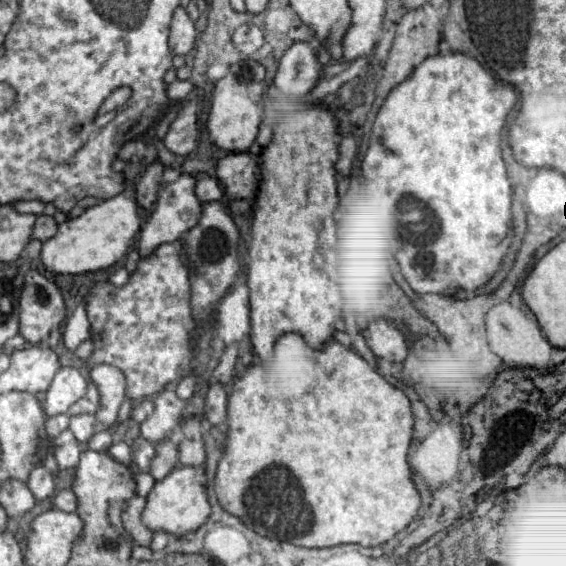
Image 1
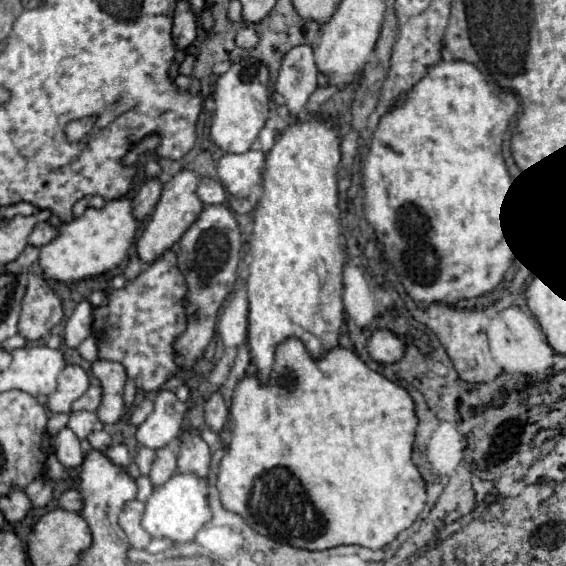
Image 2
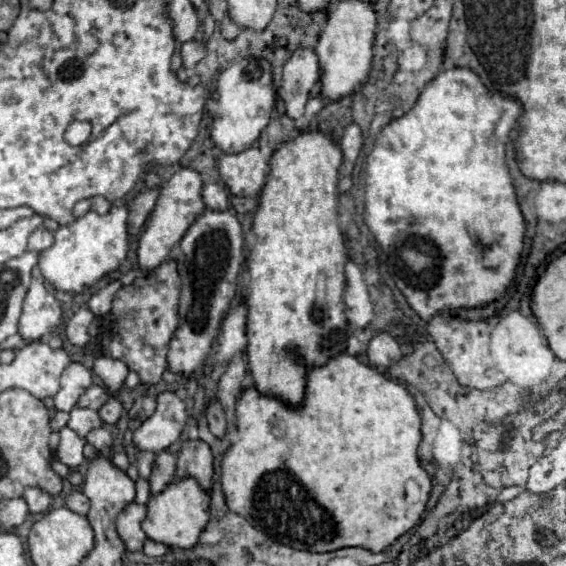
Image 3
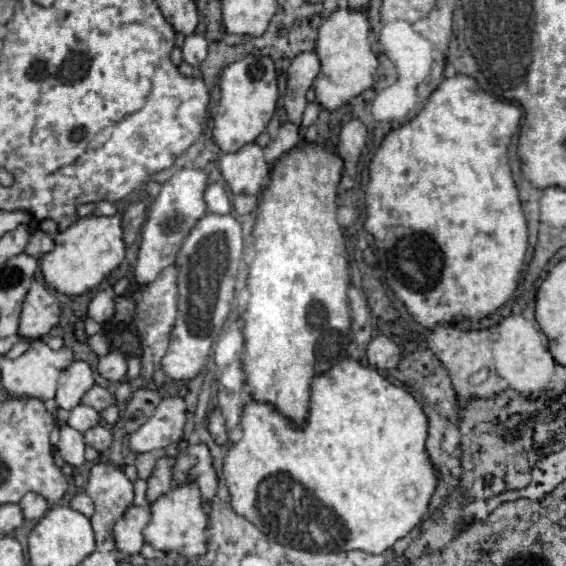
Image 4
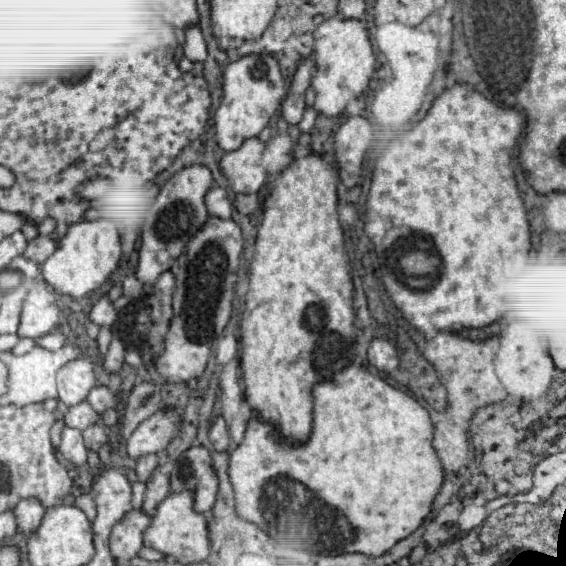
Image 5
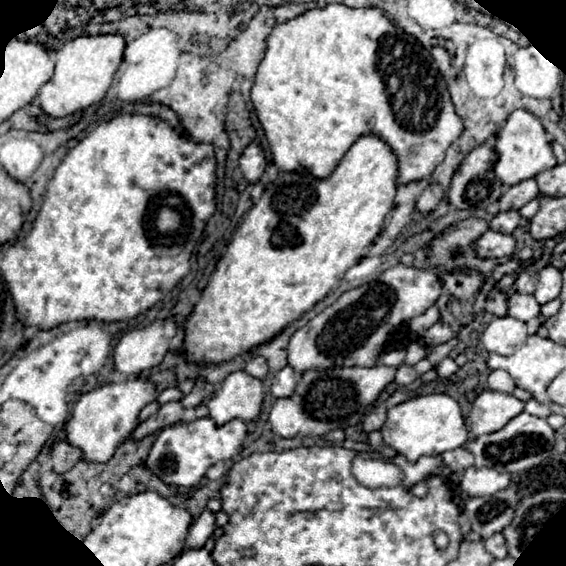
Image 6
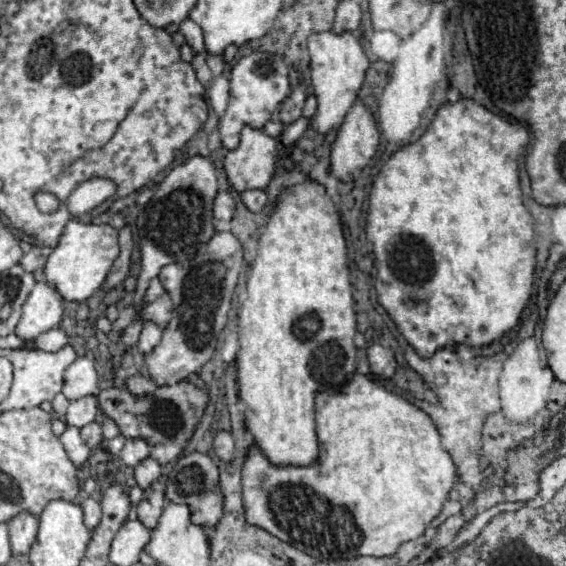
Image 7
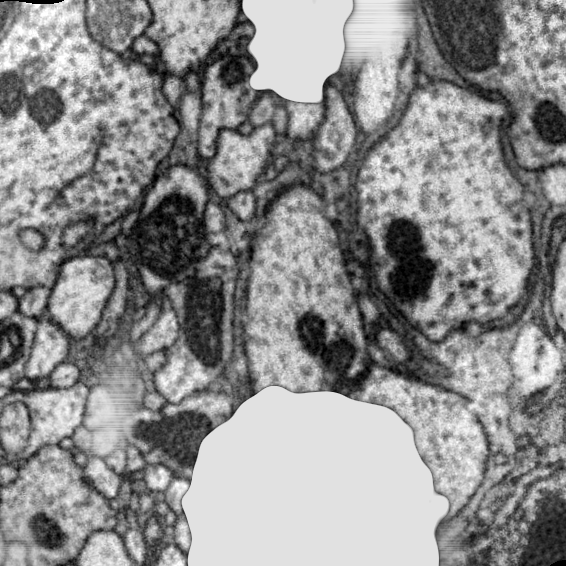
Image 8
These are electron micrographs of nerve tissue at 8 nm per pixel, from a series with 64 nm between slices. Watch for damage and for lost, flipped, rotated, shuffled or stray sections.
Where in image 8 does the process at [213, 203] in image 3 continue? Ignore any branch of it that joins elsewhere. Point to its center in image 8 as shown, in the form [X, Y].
[214, 217]

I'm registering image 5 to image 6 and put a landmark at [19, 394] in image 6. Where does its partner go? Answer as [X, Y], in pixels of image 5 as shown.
[421, 32]

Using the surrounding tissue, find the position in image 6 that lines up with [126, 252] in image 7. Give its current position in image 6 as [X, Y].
[387, 405]

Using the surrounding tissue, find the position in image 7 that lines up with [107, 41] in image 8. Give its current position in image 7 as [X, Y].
[148, 16]

